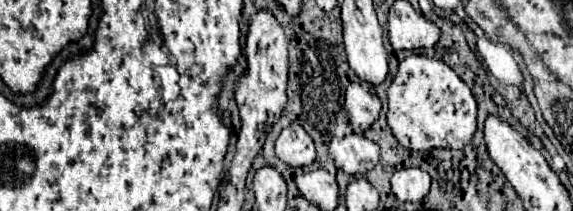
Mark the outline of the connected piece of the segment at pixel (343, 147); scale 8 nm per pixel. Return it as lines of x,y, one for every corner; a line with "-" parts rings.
347,134
333,138
329,154
339,170
351,176
361,176
379,164
379,146
367,140
363,134

